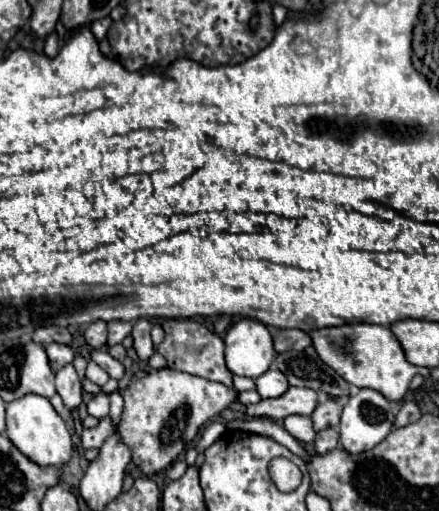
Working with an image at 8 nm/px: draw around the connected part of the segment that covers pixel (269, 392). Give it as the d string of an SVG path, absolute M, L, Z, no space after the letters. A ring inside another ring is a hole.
M268 369L264 375L256 379L256 391L260 393L262 399L280 397L286 393L286 389L288 389L288 381L284 373L280 373L278 369Z

